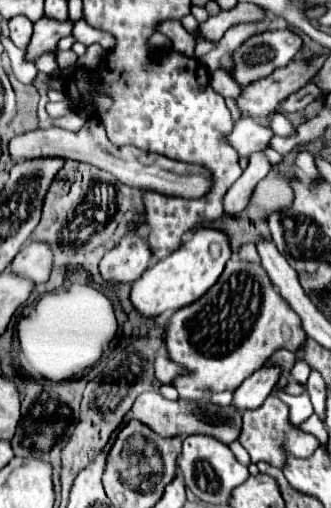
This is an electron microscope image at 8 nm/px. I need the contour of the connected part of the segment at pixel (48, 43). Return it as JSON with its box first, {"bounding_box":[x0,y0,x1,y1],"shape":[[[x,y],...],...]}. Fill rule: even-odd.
{"bounding_box":[27,16,73,60],"shape":[[[43,16],[41,20],[35,22],[35,32],[27,50],[27,60],[33,60],[39,54],[55,50],[55,44],[63,38],[69,36],[73,30],[73,20],[53,20],[49,16]]]}

